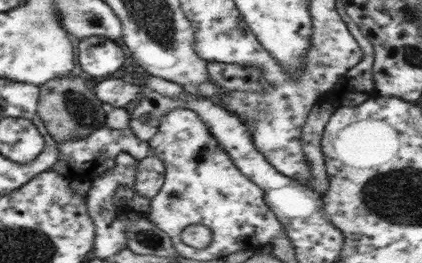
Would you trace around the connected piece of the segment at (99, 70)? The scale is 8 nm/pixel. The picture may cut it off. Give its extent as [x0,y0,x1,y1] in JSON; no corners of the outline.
[77,36,125,77]

